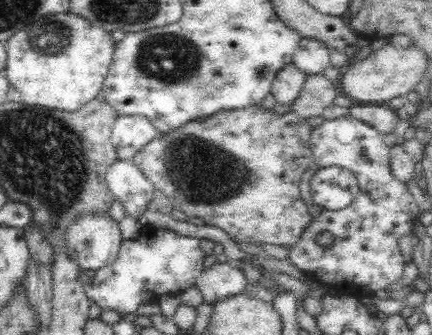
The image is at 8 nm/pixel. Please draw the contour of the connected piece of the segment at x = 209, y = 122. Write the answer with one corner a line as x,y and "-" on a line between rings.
261,103
250,104
245,108
221,109
212,115
204,116
201,120
189,120
181,127
167,133
158,134
148,143
145,143
132,156
132,163
145,175
147,180
154,184
154,188
168,196
174,204
176,210
181,210
190,217
199,217
205,220
207,225
215,225
231,235
231,238
250,241
259,246
261,242
277,244
287,248
291,243
299,240
302,230
312,221
307,203
302,199
300,193
300,180
302,174
311,168
313,155
310,147
310,133
312,127
308,124
305,117
299,116
295,111
290,110
287,114
278,114
273,109
265,109

